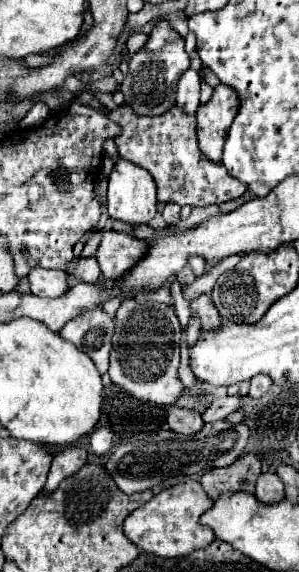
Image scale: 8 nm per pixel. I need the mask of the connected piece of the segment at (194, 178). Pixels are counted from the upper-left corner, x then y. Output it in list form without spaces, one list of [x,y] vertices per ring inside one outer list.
[[[80,92],[76,100],[90,104],[90,108],[102,110],[110,120],[114,120],[120,126],[120,134],[114,138],[118,154],[124,160],[130,160],[152,174],[158,186],[158,202],[176,202],[180,206],[202,208],[240,198],[248,190],[248,186],[230,176],[220,162],[210,162],[200,152],[196,140],[196,120],[182,108],[172,106],[168,112],[160,116],[140,116],[126,102],[116,106],[114,110],[108,110],[94,92]]]

